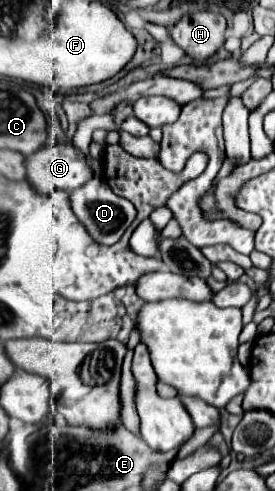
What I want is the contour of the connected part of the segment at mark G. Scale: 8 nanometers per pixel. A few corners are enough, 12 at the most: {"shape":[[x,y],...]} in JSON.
{"shape":[[54,143],[26,157],[26,181],[42,195],[92,177],[84,155]]}

